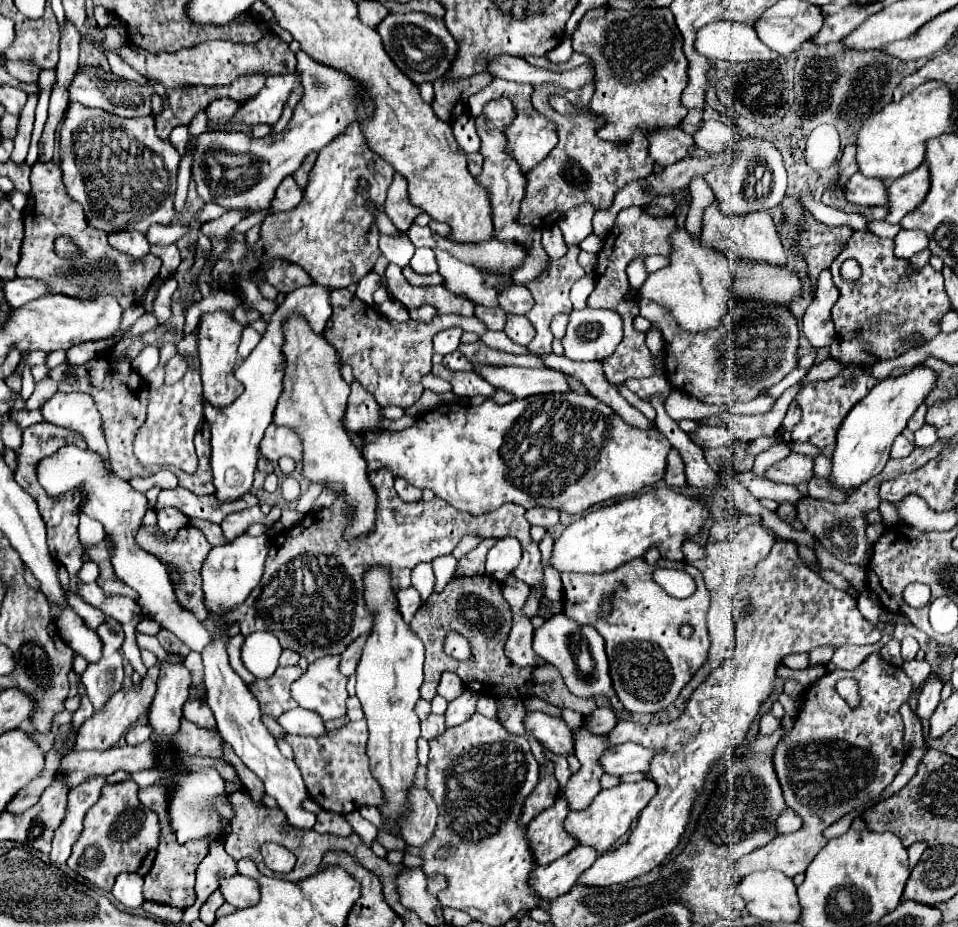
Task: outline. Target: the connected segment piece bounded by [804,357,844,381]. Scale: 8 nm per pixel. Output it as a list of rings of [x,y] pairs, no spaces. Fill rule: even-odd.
[[[832,357],[822,361],[820,365],[812,365],[812,369],[808,371],[808,375],[804,377],[804,381],[826,381],[830,377],[834,377],[836,373],[840,373],[844,365],[840,365],[838,361],[834,361]]]

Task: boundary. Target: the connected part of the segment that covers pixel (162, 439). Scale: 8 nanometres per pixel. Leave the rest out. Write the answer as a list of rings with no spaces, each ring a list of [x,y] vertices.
[[[190,369],[182,381],[152,391],[148,405],[148,421],[142,425],[134,439],[134,455],[142,465],[174,465],[178,469],[184,469],[186,473],[194,473],[198,469],[192,439],[198,429],[198,423],[204,417],[200,395],[202,395],[200,373],[194,369]]]

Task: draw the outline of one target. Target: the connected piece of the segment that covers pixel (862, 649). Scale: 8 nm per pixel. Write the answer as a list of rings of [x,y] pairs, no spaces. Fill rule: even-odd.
[[[878,642],[872,645],[844,645],[836,649],[830,663],[826,665],[826,671],[836,671],[836,669],[856,669],[870,653],[880,652],[885,644]]]

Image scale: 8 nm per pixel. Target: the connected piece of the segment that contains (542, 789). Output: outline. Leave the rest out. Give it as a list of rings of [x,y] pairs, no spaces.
[[[532,747],[532,753],[540,765],[540,777],[538,777],[538,785],[536,789],[528,795],[526,803],[522,805],[522,813],[520,813],[520,825],[528,825],[538,813],[542,813],[544,809],[552,807],[556,797],[558,797],[558,781],[554,777],[554,765],[552,761],[548,761],[544,757],[544,753],[540,751],[540,747]]]

